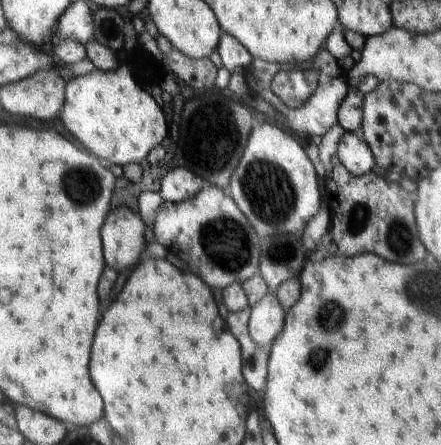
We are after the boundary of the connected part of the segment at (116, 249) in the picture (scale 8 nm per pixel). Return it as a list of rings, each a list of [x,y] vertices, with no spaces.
[[[128,206],[111,208],[104,226],[104,258],[110,268],[122,272],[138,266],[141,254],[146,250],[146,225],[140,213],[132,212]]]

